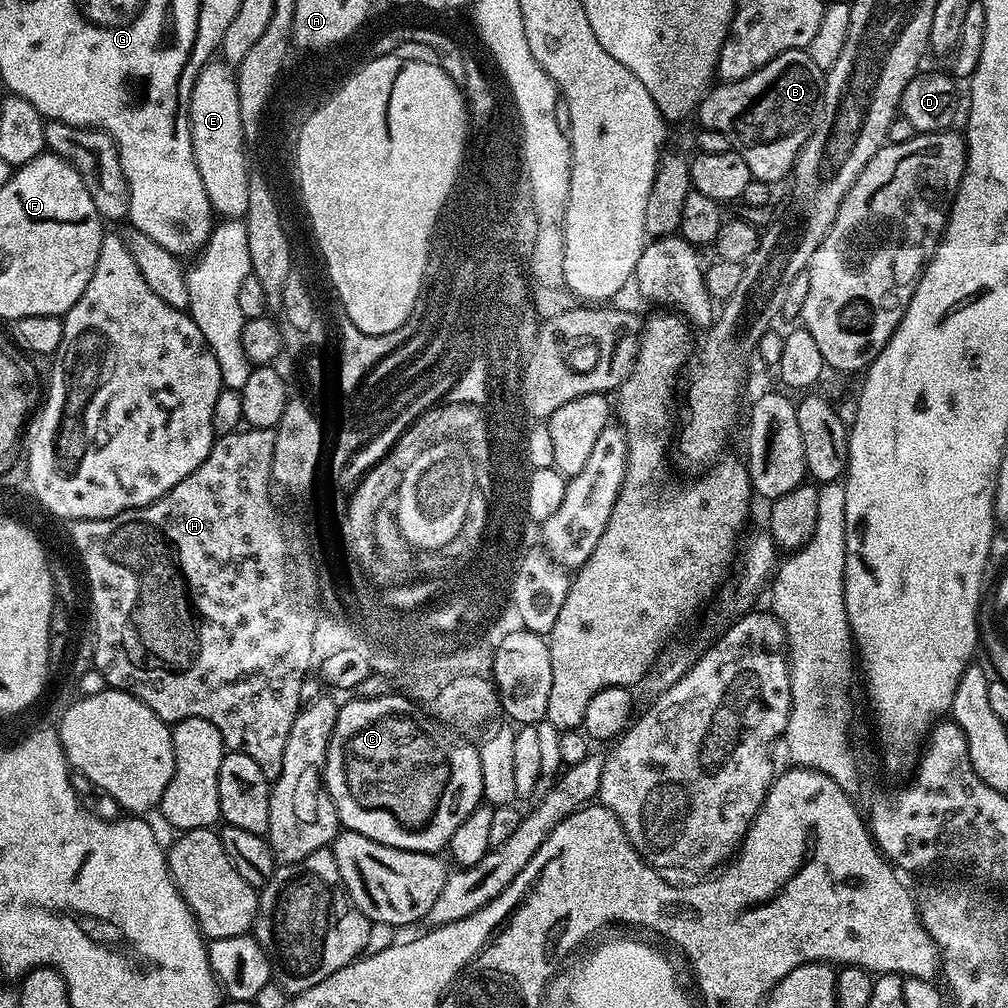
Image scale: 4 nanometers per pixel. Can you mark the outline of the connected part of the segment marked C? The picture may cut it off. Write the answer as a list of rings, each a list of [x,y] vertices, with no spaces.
[[[391,694],[384,697],[359,697],[351,698],[339,705],[337,721],[334,722],[334,730],[329,740],[329,746],[326,750],[325,766],[323,768],[323,784],[328,789],[328,794],[337,808],[337,818],[349,832],[357,832],[365,835],[366,838],[372,839],[379,844],[394,846],[402,850],[411,852],[430,852],[439,853],[447,849],[448,843],[452,840],[454,830],[466,817],[472,813],[475,808],[481,807],[484,800],[484,791],[482,790],[482,762],[480,761],[480,749],[475,743],[463,740],[459,736],[455,727],[441,722],[437,717],[429,714],[420,705],[409,700],[403,694]]]

